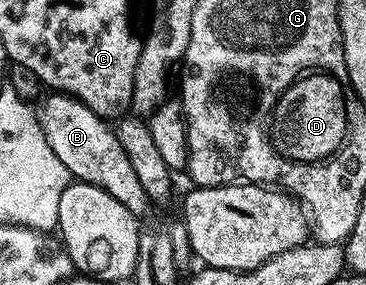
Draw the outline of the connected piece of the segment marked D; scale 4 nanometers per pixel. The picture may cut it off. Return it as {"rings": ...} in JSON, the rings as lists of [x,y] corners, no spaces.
{"rings":[[[311,71],[288,84],[273,110],[275,152],[292,163],[319,163],[340,152],[347,140],[348,98],[343,98],[344,82],[326,71]]]}

